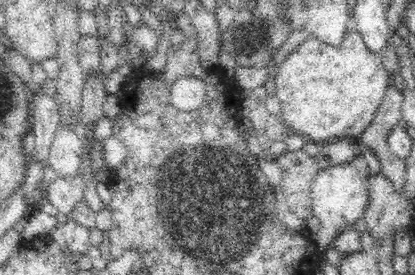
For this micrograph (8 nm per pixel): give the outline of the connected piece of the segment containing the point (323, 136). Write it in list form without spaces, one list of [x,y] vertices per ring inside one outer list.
[[[351,26],[345,32],[343,42],[339,46],[331,46],[321,42],[318,38],[310,36],[301,42],[293,51],[291,51],[282,63],[277,64],[272,72],[272,78],[275,82],[275,92],[281,104],[281,121],[290,128],[292,135],[301,135],[308,141],[329,143],[338,139],[356,140],[371,124],[377,109],[381,106],[387,89],[390,87],[389,79],[387,79],[387,69],[381,61],[378,54],[373,54],[364,43],[363,37]]]

